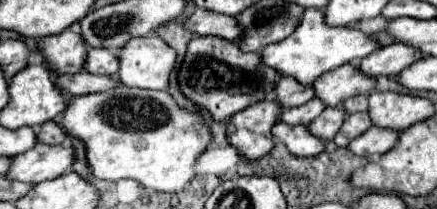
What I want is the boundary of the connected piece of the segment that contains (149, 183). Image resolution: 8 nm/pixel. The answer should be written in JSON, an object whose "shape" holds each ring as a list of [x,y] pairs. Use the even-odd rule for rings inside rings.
{"shape":[[[115,87],[103,93],[81,95],[71,101],[71,105],[63,113],[61,125],[73,137],[85,141],[87,161],[91,173],[97,179],[119,181],[119,179],[135,179],[147,189],[163,191],[163,193],[179,193],[191,183],[195,177],[195,165],[199,155],[209,147],[213,135],[203,115],[197,111],[189,111],[167,93],[167,91],[147,91],[147,89],[131,89],[131,87]]]}

